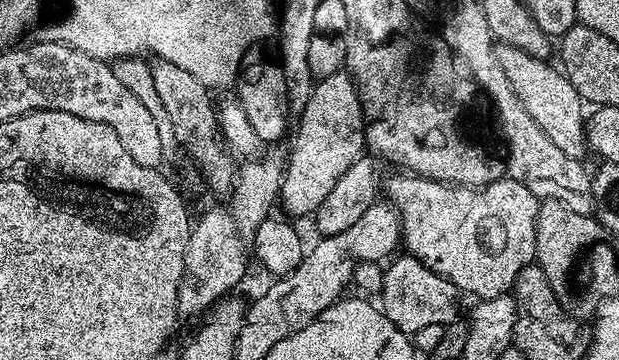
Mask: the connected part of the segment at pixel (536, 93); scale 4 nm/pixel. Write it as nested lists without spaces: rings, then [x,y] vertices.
[[[500,46],[498,53],[501,69],[505,69],[505,77],[509,77],[517,98],[521,100],[521,105],[525,105],[529,117],[537,121],[537,126],[545,132],[545,137],[549,137],[549,141],[553,141],[561,153],[582,160],[583,154],[588,154],[589,151],[585,138],[585,104],[567,76],[558,66],[550,67],[547,59],[538,59],[536,55],[530,55],[516,47]]]

